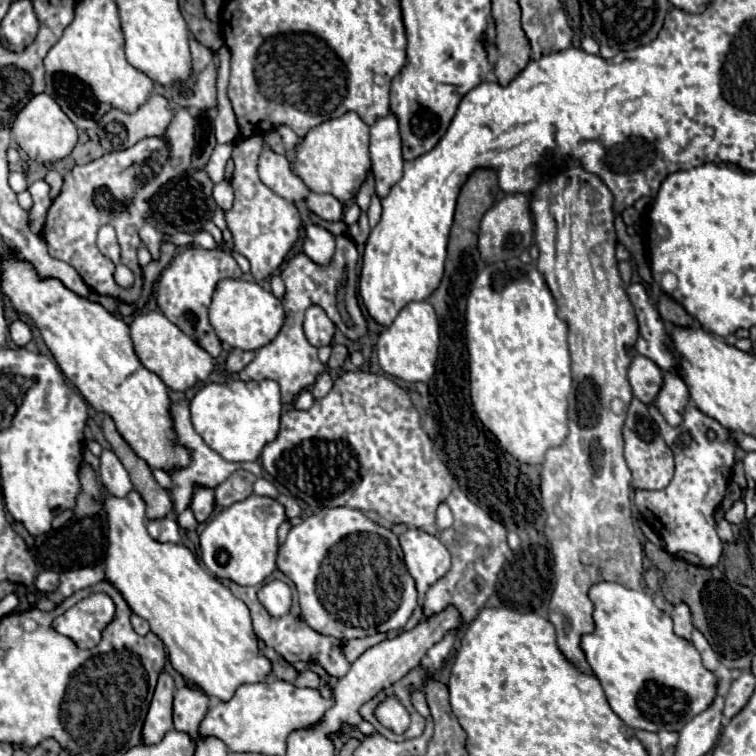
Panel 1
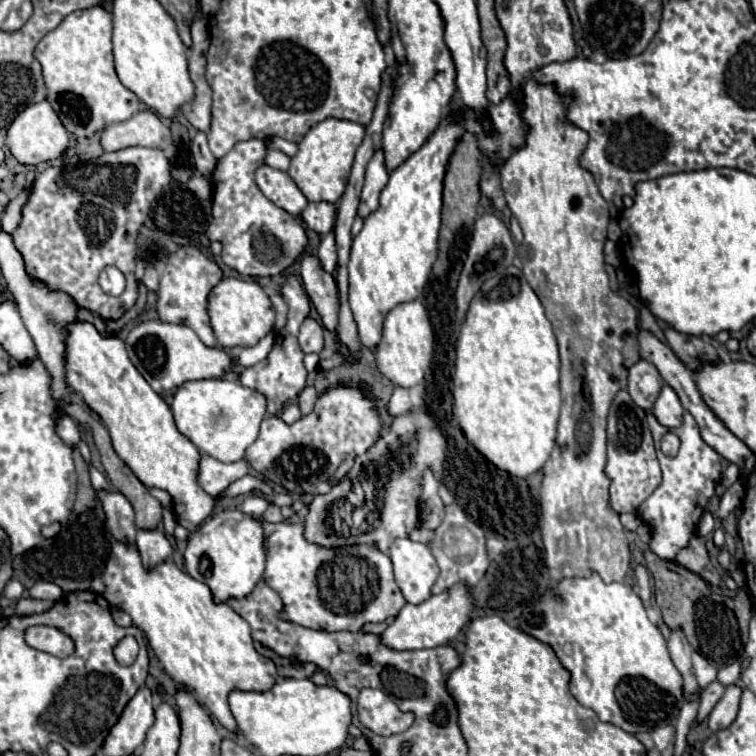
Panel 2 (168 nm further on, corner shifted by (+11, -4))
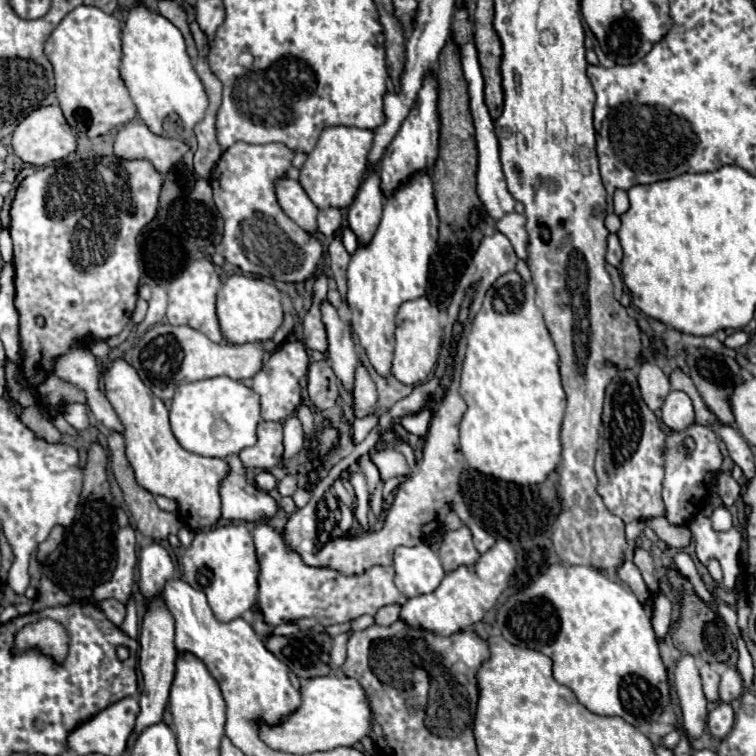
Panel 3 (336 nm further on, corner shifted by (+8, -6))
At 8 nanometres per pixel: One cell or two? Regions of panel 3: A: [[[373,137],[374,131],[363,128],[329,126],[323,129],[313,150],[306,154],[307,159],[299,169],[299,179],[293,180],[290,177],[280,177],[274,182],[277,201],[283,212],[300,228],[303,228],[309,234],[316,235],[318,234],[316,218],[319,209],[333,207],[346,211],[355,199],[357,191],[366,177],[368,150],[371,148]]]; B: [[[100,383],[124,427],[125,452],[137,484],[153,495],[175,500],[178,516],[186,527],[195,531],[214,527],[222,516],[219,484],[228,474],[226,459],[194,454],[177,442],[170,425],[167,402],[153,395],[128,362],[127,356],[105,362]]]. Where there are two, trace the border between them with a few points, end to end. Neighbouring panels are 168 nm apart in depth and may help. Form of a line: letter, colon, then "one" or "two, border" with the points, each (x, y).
A: two, border (298, 180), (306, 195), (319, 208)
B: one

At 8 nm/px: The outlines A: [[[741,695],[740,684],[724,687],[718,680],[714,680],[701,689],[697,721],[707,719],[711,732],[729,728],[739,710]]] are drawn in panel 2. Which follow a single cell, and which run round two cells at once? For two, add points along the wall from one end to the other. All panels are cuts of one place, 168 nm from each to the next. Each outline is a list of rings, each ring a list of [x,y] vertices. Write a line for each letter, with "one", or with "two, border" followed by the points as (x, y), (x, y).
A: two, border (726, 687), (718, 701), (709, 711), (706, 716), (707, 718)

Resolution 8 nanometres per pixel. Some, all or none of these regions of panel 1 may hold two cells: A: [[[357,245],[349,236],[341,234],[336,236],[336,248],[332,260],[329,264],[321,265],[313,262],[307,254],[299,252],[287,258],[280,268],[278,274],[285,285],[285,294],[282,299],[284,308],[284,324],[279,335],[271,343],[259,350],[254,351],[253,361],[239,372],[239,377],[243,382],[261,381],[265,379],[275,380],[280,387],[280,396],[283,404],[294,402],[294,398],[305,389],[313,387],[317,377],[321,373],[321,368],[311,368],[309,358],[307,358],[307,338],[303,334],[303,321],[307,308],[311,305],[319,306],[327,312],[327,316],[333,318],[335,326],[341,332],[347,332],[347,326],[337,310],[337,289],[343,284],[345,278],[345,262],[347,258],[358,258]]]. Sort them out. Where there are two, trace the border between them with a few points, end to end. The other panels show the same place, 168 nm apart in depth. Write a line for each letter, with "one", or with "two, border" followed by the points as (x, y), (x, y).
A: one

